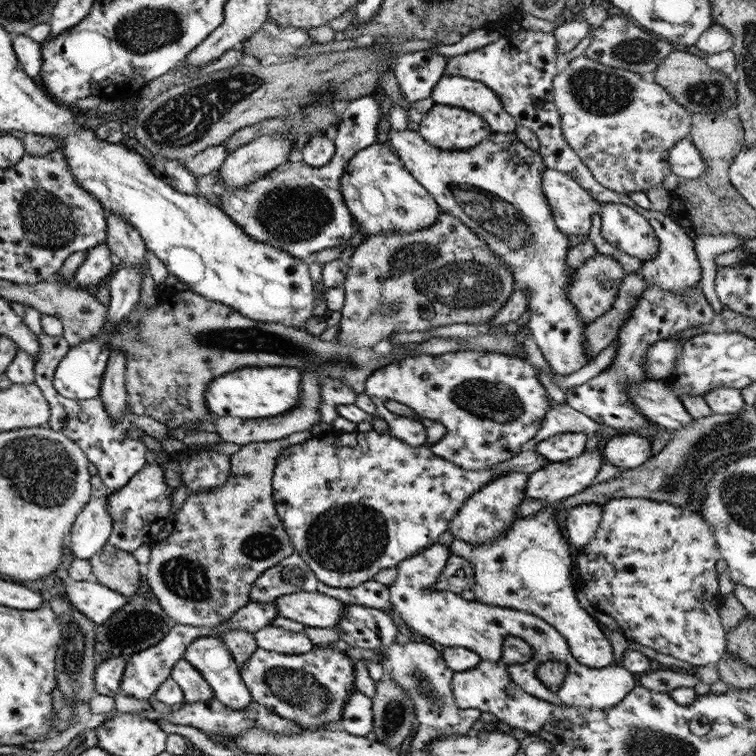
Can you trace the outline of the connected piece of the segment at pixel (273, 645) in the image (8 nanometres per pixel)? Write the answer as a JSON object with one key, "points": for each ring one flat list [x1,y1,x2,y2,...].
{"points":[[272,625,264,626,252,635,259,648,279,654,303,654,314,647,303,633,285,631]]}

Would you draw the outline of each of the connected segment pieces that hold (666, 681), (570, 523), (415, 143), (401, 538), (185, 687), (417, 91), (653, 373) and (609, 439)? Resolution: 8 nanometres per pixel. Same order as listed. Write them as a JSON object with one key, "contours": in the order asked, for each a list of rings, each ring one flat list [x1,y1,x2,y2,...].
{"contours":[[[659,669,658,671,648,670,635,677,636,684,650,690,651,692,667,693,676,688,692,688,698,682,698,678,690,671,677,671]],[[579,504,568,510,565,519,565,532,568,543,576,548,583,548,593,539,599,527,601,505]],[[408,127,400,132,395,132,393,129,387,130,387,145,395,154,398,155,400,160,404,163,406,169,409,171,409,174,431,195,431,198,435,201,439,209,443,209,445,212,451,214,457,218,458,221,461,221,465,226,468,226,480,239,484,240,484,244,488,246,488,249,492,250,492,253,496,254,496,257,501,258,501,260,508,266,508,269,511,269,513,278,513,288,523,289,530,297,528,298,528,310,529,310,529,319,525,325,524,331,529,333,529,336,535,341,539,352,542,354,542,357,545,359,547,366,554,372,554,374,560,374,561,376,571,374,575,370,579,370,582,366,585,366,593,358,588,358,588,354,584,352,584,328,585,324,578,319,576,315,576,310,574,306,568,301,566,297,566,288,571,282,571,276,574,273,574,270,568,271,563,265,565,253,569,250,567,249,567,237,564,232,557,230,555,223,553,222,551,216,551,209,548,207,547,201,545,200,544,195,541,190,541,177,540,174,544,168,542,164,542,158,540,154,535,151,527,149,517,138,515,132,509,133,492,133,489,137,482,142,479,142,479,145,469,148,467,150,457,150,457,151,447,151,434,148,429,145,425,140,421,139,418,133,415,132,413,127]],[[371,429,368,432,359,432,357,430,348,433,327,432,323,436,312,437,306,441,300,442,293,446,284,448,276,458,276,463,272,472,272,500,275,506,276,516,282,523,285,533,293,546,294,553,296,553,312,570,315,578,324,585,347,588,359,586,360,582,368,581,372,576,381,569,396,567,399,562,405,558,415,556,419,552,423,552,425,548,432,546,437,541,437,536,443,534,449,528,449,522,455,517,463,502,473,494,480,490,483,484,497,478,500,474,513,471,521,471,526,475,539,470,548,463,541,454,535,450,520,450,515,455,509,457,503,462,498,462,491,468,483,470,463,470,455,466,452,462,443,460,431,454,431,450,424,446,409,446,399,439,393,438,389,434,377,433]],[[186,660,175,661,169,677,182,690,185,703,206,701,213,697,207,681]],[[427,50,399,55,393,72,400,94,406,102,423,100,443,75,447,58]],[[663,339,646,346,642,373,647,380,663,380,670,374,674,369,676,358,680,355,680,341]],[[636,432,607,433,602,455,607,463,622,469,634,469,651,457,650,443]]]}

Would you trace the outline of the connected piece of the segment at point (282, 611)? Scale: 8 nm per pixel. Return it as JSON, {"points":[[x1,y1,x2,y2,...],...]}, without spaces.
{"points":[[296,591,274,600,279,617,287,618,311,628,335,628,345,604,318,592]]}

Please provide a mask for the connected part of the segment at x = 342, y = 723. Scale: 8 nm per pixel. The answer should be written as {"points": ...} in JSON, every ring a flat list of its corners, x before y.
{"points":[[351,689,336,728,353,736,368,737,372,729,372,699,359,690]]}

